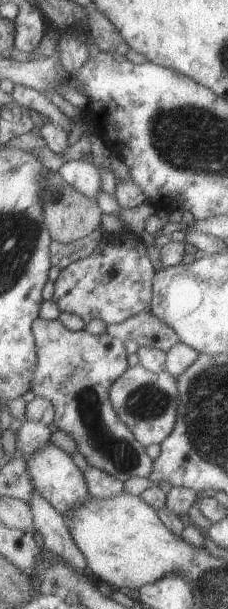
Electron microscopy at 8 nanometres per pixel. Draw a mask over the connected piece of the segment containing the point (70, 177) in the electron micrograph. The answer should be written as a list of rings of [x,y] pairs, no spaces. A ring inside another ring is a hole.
[[[70,160],[60,167],[60,175],[84,195],[96,198],[102,193],[100,169],[86,160]]]

